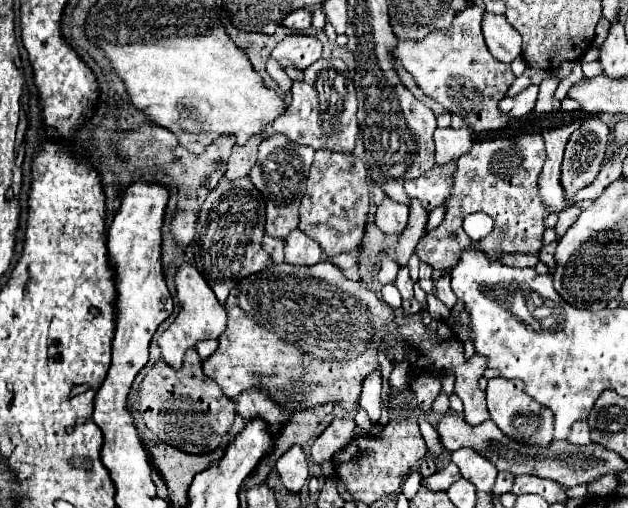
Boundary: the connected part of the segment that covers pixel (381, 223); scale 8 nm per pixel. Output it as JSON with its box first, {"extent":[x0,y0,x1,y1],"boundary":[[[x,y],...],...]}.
{"extent":[375,197,409,235],"boundary":[[[385,197],[377,205],[375,225],[387,235],[399,235],[401,229],[405,229],[405,225],[407,225],[407,213],[409,213],[407,205]]]}

